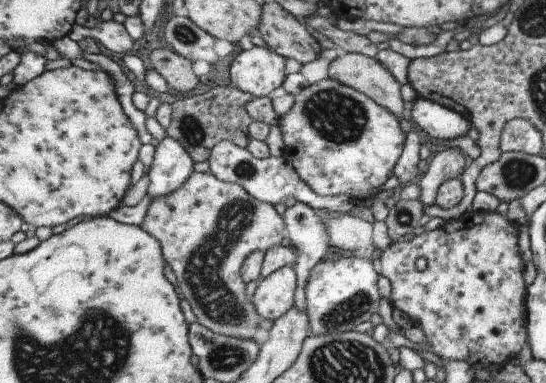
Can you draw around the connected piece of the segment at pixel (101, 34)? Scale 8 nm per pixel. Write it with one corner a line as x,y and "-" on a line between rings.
115,20
92,24
87,27
73,24
68,36
73,38
75,42
86,37
94,39
106,49
117,52
117,54
127,55
136,52
133,48
135,47
135,40
131,38
131,34
127,32
124,24
115,22

